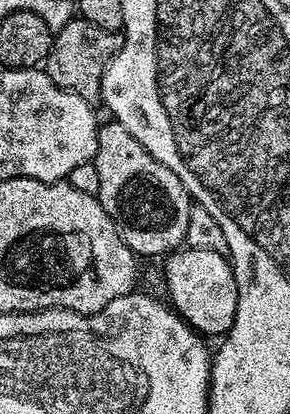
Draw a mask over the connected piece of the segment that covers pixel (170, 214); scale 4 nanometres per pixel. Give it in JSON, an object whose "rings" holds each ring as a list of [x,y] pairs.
{"rings":[[[102,122],[97,129],[97,155],[93,158],[95,169],[99,169],[96,196],[134,255],[168,256],[185,243],[191,206],[187,189],[183,181],[179,181],[167,165],[155,161],[121,123],[108,122]]]}

